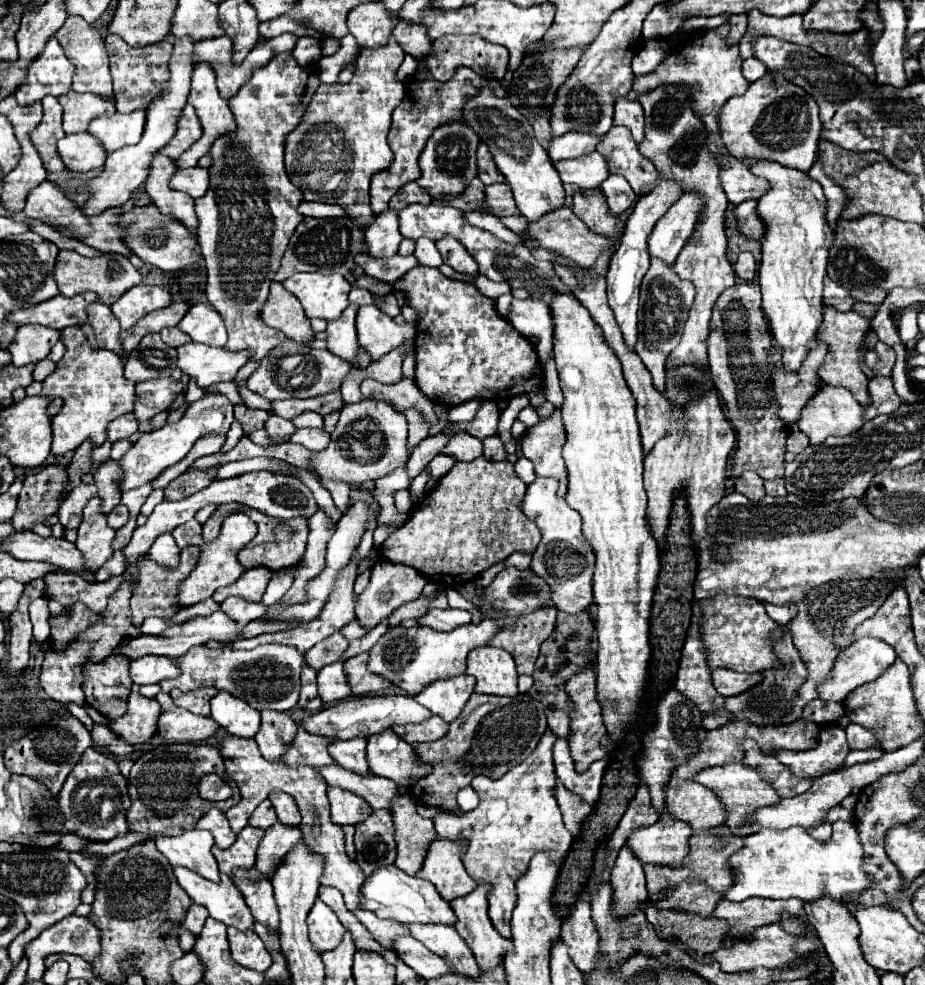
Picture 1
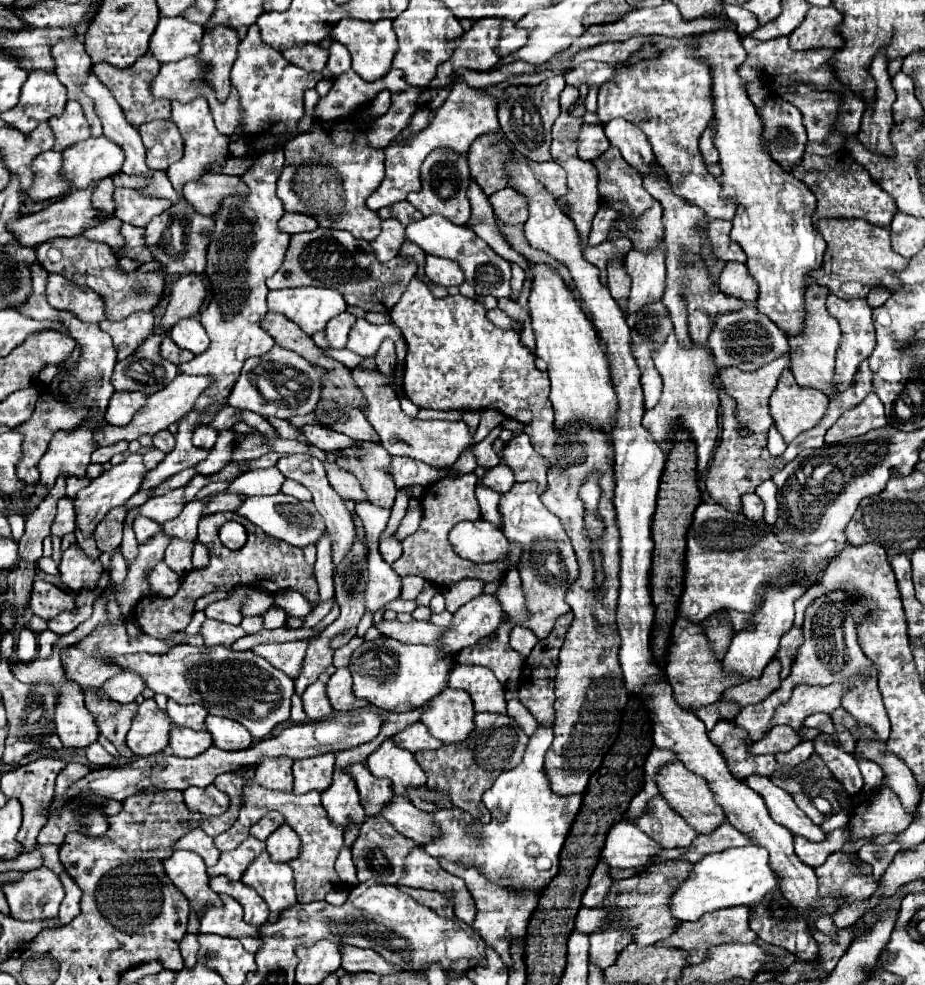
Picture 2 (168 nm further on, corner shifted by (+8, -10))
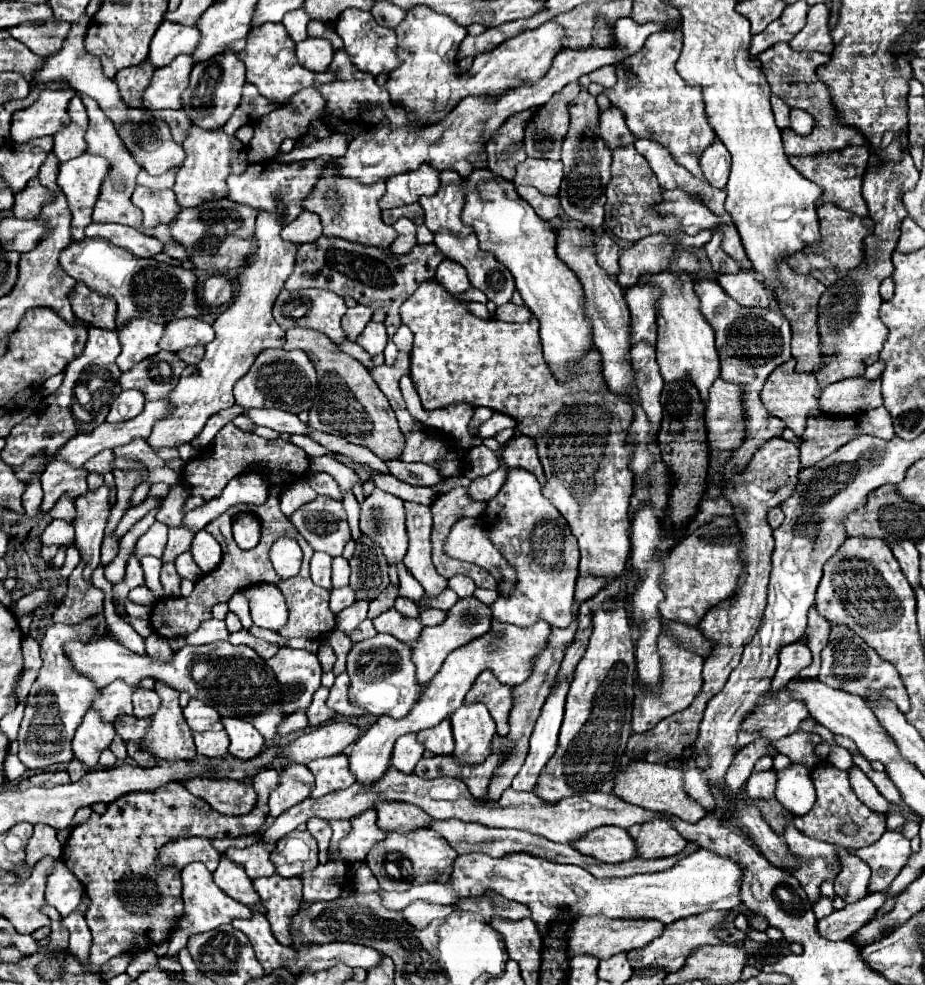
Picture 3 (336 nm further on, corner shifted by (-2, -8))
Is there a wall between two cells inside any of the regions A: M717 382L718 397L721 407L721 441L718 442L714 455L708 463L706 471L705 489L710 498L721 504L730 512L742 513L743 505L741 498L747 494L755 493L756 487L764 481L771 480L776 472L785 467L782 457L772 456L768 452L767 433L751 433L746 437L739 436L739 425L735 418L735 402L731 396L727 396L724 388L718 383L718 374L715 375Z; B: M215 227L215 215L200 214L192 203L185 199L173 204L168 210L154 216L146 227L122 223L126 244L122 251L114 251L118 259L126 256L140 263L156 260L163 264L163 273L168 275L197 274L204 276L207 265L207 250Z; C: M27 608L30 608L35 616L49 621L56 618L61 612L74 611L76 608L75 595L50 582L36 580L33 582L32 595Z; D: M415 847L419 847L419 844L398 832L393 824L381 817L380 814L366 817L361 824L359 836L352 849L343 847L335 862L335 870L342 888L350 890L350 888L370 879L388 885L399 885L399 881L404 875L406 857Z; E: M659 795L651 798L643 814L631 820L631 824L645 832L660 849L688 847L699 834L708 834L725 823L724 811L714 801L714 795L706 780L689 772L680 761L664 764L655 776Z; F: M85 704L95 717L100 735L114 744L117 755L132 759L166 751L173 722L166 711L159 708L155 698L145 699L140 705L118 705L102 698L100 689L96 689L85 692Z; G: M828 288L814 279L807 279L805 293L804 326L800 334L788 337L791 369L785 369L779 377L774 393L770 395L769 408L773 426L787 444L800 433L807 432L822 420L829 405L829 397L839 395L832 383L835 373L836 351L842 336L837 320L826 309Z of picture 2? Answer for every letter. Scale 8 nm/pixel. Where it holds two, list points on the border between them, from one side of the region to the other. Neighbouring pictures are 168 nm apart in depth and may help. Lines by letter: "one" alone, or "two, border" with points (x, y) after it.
A: one
B: two, border (145, 227), (144, 240), (153, 259)
C: one
D: two, border (351, 849), (350, 853), (356, 868), (356, 877), (360, 882)
E: two, border (659, 794), (673, 811), (699, 833)
F: two, border (139, 705), (125, 736), (126, 746), (135, 756)
G: two, border (791, 369), (793, 378), (800, 385), (816, 387), (828, 397)

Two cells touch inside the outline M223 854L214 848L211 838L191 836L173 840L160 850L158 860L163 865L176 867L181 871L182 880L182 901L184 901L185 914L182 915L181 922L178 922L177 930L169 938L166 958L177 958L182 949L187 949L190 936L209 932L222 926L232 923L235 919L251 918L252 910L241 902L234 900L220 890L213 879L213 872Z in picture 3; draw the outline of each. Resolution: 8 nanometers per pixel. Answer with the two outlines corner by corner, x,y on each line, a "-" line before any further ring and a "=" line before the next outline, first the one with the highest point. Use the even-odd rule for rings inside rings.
191,836
173,840
160,850
158,860
163,865
182,868
190,862
200,861
206,865
206,869
214,872
223,854
214,848
211,838
=
190,862
182,868
182,901
184,901
185,914
182,915
181,922
178,922
177,930
169,938
166,958
177,958
182,949
187,949
190,936
198,935
203,932
209,932
222,926
223,924
232,923
235,919
251,918
252,910
241,902
234,900
220,890
213,879
213,873
206,869
203,862

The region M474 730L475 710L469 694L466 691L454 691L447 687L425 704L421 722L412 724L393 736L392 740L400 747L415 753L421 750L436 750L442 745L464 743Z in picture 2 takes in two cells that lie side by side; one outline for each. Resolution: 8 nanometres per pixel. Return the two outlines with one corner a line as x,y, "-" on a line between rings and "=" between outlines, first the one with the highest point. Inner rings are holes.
445,688
423,709
421,722
443,745
464,743
475,730
475,710
466,691
=
418,722
392,737
395,744
412,753
421,750
436,750
442,747
442,741
432,736
427,726

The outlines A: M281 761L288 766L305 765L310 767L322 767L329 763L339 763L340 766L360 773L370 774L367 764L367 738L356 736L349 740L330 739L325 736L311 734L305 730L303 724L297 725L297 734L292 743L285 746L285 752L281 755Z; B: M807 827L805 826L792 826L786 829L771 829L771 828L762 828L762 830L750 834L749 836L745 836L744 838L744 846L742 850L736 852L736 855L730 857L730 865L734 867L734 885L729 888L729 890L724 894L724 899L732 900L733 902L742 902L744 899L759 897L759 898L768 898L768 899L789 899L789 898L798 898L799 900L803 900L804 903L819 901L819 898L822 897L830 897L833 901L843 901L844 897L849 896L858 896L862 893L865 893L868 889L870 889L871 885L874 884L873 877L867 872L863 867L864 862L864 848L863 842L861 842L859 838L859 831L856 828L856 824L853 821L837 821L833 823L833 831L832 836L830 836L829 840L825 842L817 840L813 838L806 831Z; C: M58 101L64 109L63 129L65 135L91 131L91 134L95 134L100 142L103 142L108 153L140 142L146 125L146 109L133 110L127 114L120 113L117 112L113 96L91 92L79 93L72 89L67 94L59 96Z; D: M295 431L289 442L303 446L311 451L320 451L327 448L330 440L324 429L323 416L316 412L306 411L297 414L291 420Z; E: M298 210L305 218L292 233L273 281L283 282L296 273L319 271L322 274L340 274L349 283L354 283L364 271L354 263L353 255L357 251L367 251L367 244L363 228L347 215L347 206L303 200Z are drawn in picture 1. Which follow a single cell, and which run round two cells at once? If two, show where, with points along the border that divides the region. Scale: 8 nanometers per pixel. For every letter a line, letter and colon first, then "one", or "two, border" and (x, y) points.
A: two, border (333, 739), (326, 746), (326, 749), (329, 756), (335, 762)
B: one
C: two, border (116, 110), (113, 114), (101, 114), (95, 117), (88, 124), (88, 130)
D: two, border (323, 427), (303, 426), (295, 429)
E: two, border (346, 215), (336, 217), (307, 215), (305, 217)

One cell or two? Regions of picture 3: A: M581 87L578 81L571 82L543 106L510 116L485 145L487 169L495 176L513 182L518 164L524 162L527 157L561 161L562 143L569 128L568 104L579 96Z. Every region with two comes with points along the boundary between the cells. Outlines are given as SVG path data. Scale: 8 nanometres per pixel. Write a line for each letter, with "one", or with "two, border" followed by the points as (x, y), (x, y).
A: two, border (532, 110), (523, 126), (522, 141), (527, 156)

